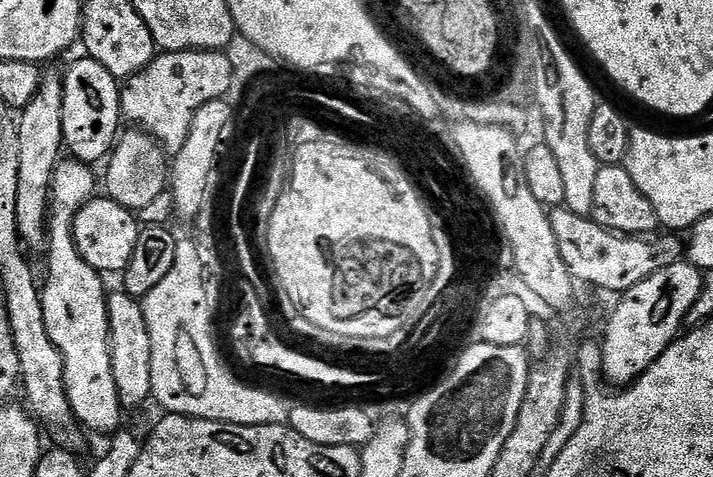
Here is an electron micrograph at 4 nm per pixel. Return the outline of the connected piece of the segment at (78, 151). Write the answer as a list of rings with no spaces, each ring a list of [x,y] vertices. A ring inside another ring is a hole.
[[[91,58],[76,60],[68,68],[68,73],[63,73],[64,97],[62,98],[62,134],[64,135],[64,147],[81,164],[96,166],[103,161],[116,146],[116,141],[121,135],[122,113],[120,110],[120,89],[116,76],[102,66],[102,62]]]

